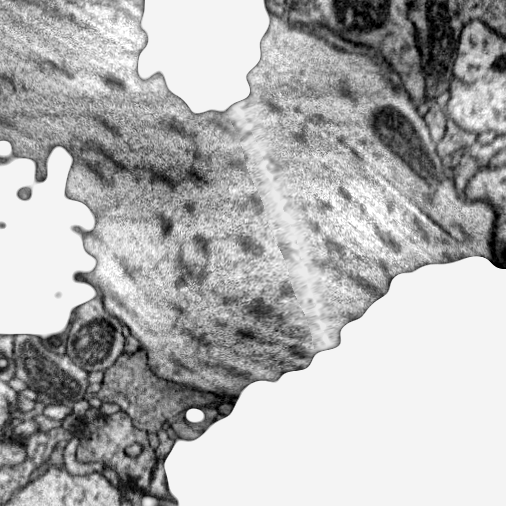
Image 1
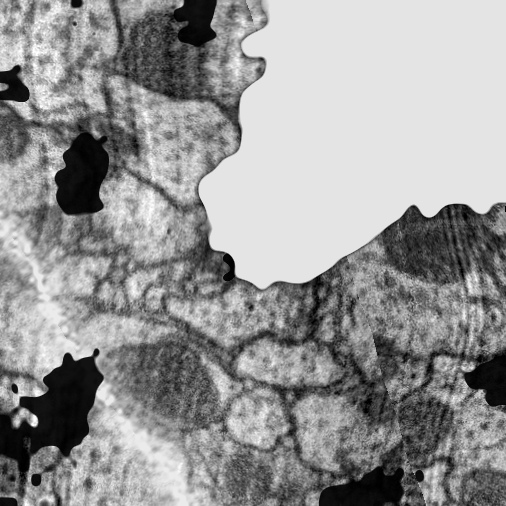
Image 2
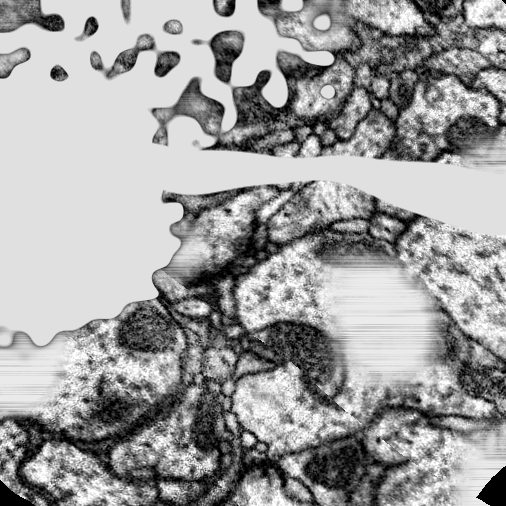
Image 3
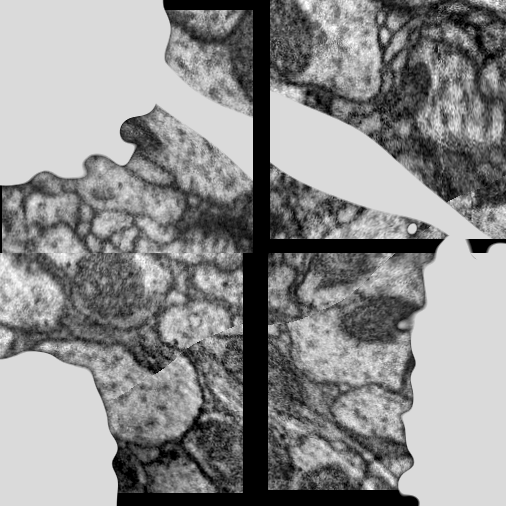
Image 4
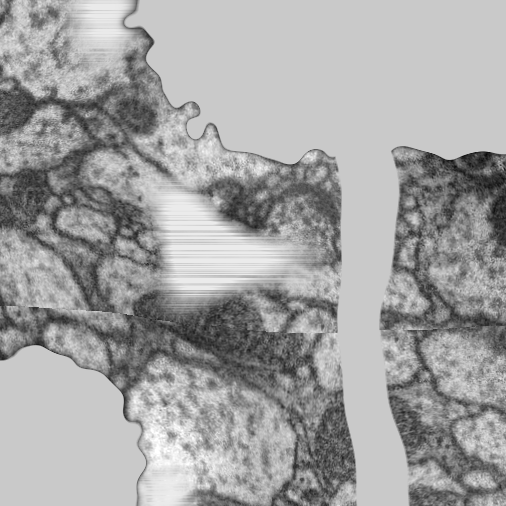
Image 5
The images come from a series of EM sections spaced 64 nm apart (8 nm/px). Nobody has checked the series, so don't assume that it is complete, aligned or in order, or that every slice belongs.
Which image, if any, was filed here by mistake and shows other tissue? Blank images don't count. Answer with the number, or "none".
1

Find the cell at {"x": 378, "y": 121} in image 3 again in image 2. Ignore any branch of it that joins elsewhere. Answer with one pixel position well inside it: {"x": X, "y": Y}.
{"x": 132, "y": 212}

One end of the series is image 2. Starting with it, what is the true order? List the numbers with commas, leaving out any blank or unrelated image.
2, 5, 4, 3

